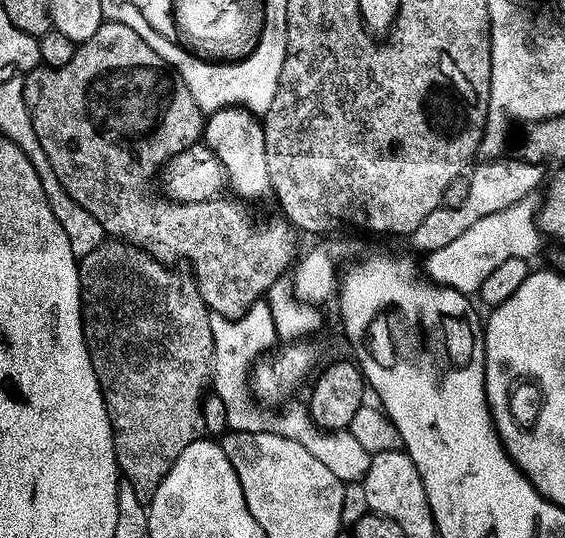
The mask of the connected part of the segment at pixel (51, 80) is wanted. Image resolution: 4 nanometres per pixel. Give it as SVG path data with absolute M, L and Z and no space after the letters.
M104 21L100 25L100 29L96 29L96 33L92 33L92 37L88 37L88 41L75 46L72 61L68 61L68 65L63 67L44 67L40 65L36 69L27 71L22 79L22 96L24 97L24 105L30 114L32 129L36 129L40 149L44 149L44 157L48 157L48 165L52 165L52 173L56 173L56 181L60 181L60 185L64 185L68 197L72 197L72 201L76 201L76 205L80 205L85 211L92 213L92 217L96 217L96 221L101 225L107 236L132 243L136 247L142 247L156 259L163 261L187 259L190 262L188 264L189 270L192 272L194 280L198 282L200 297L204 297L206 306L210 308L211 312L222 314L224 318L228 319L242 319L247 309L254 302L261 300L267 294L270 286L287 272L286 266L288 266L288 269L299 254L297 239L299 236L296 234L295 228L291 227L285 218L270 219L263 225L262 231L258 231L257 225L250 220L249 213L242 208L245 206L233 198L230 198L230 200L226 199L227 197L219 197L210 199L207 203L176 203L165 197L146 200L146 186L149 185L150 178L153 175L155 178L159 174L160 168L176 153L180 153L191 143L197 143L203 138L204 114L197 107L197 103L185 87L184 81L175 78L171 69L148 47L147 42L135 30L128 29L127 25Z

